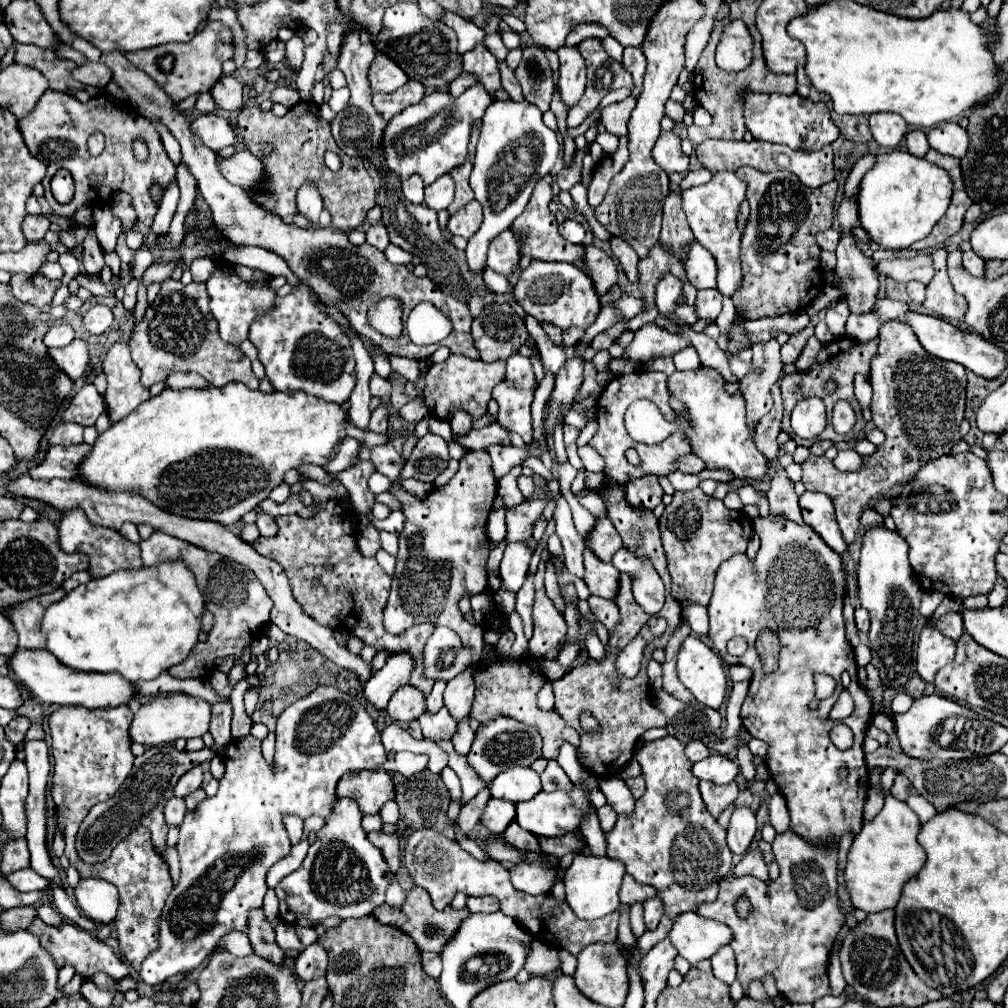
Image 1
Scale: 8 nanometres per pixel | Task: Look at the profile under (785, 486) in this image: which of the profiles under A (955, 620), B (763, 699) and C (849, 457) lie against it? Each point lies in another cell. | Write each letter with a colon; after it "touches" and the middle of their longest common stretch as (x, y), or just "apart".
A: apart
B: touches (787, 520)
C: apart

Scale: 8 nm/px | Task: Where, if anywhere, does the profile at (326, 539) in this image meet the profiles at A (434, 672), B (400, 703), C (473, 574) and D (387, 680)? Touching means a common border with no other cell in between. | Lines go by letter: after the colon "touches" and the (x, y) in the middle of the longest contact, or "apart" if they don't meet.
A: touches (422, 658)
B: touches (417, 689)
C: touches (408, 627)
D: touches (412, 660)

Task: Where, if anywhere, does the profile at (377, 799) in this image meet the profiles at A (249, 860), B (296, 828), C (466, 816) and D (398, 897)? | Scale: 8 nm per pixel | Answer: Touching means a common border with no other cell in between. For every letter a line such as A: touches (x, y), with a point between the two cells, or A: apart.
A: touches (338, 781)
B: apart
C: apart
D: apart

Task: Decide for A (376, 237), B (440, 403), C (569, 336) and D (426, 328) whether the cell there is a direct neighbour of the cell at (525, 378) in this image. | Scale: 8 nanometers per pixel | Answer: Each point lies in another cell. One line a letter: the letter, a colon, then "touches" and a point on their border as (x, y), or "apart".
A: apart
B: touches (500, 381)
C: apart
D: apart

